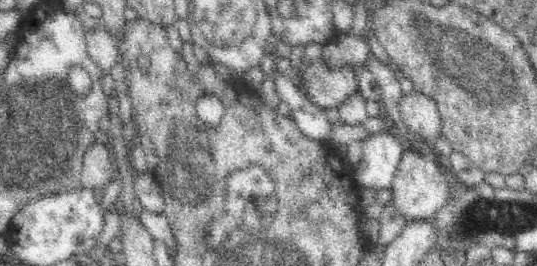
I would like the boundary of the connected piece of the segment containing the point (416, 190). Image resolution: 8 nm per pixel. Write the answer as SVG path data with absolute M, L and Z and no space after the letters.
M413 148L404 150L389 189L393 205L408 221L430 219L448 202L446 178L440 174L436 164L431 160L424 160Z

